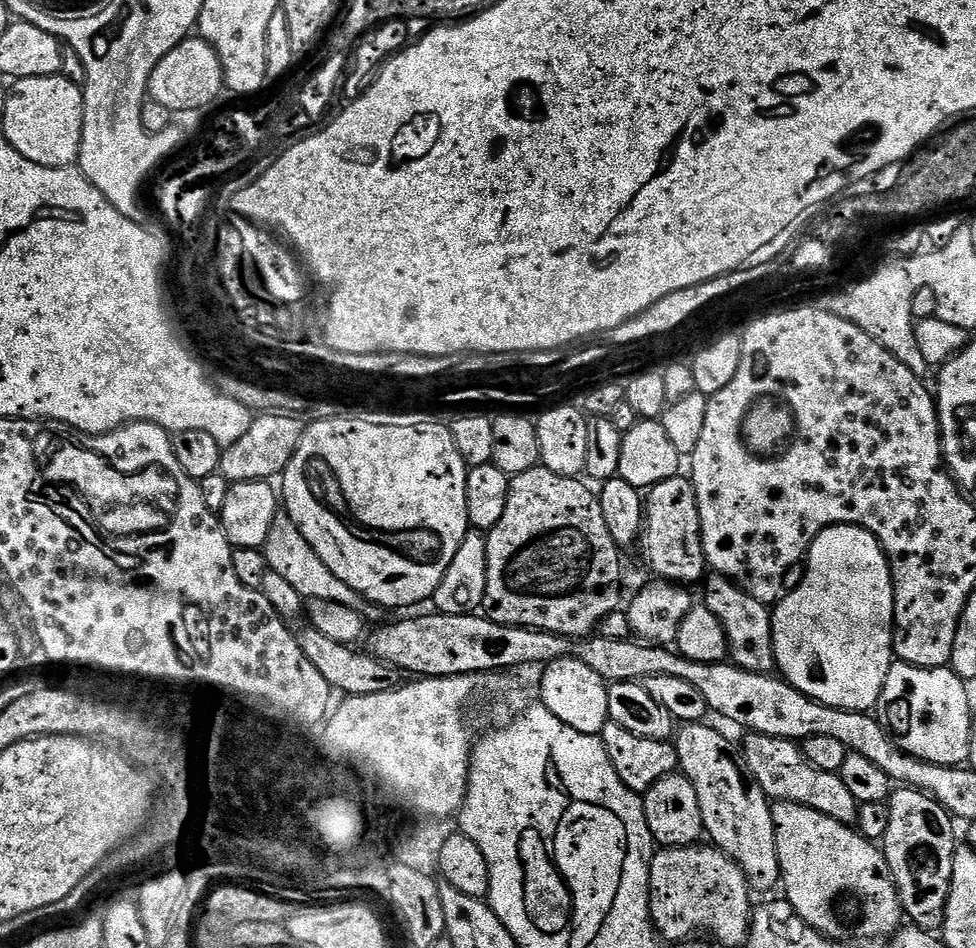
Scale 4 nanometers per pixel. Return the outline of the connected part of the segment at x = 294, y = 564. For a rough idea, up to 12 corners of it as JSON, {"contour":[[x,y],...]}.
{"contour":[[277,515],[262,551],[303,598],[351,608],[362,597]]}

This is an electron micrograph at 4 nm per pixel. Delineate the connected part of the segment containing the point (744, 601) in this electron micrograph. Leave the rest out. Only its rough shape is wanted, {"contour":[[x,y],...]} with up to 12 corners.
{"contour":[[709,575],[703,607],[728,635],[731,663],[776,668],[769,605]]}

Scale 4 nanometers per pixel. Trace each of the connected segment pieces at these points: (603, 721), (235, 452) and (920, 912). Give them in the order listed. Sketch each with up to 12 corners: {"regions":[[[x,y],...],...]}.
{"regions":[[[580,659],[543,667],[541,703],[587,736],[610,722],[609,685]],[[260,414],[227,445],[232,484],[271,481],[304,437],[296,414]],[[891,793],[882,851],[913,925],[944,923],[958,847],[952,813]]]}

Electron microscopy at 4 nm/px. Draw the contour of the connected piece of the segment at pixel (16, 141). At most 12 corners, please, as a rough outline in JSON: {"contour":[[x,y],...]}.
{"contour":[[11,85],[2,135],[30,162],[79,161],[83,87]]}

